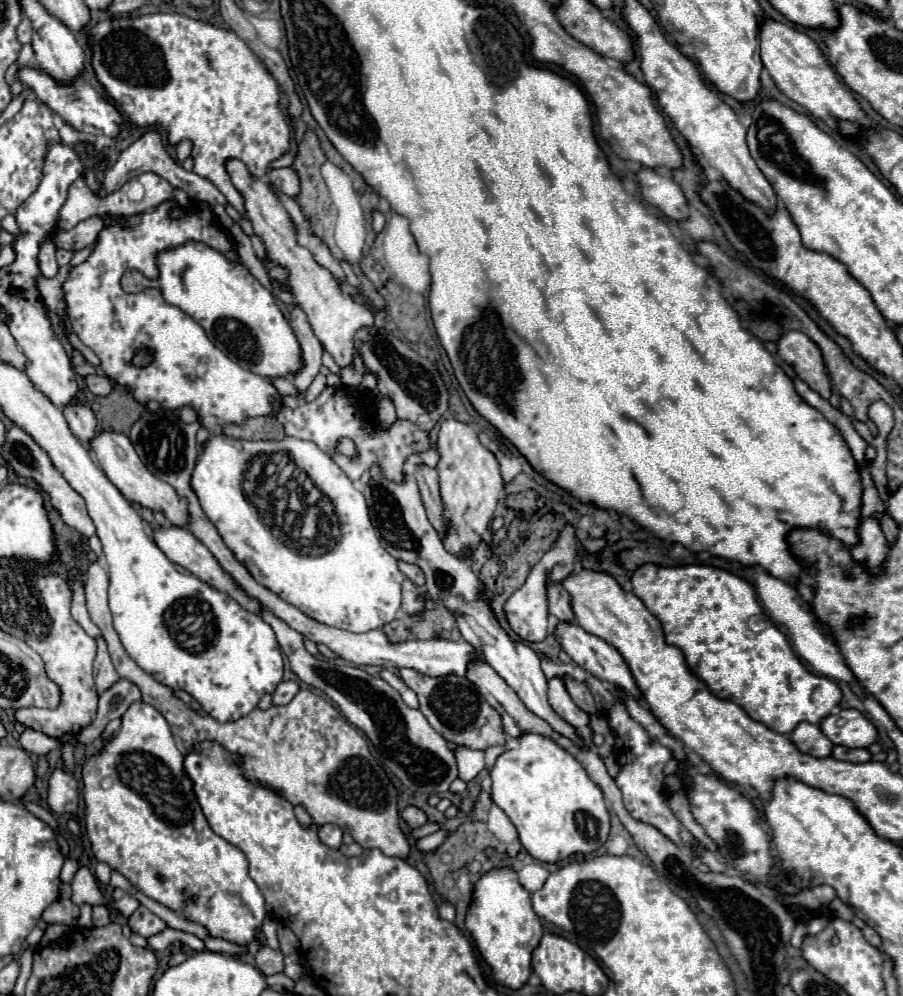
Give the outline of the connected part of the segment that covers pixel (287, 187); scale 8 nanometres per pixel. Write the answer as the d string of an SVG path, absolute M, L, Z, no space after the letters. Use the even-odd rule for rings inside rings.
M290 168L272 170L272 172L270 172L270 180L276 180L276 178L282 180L282 190L284 190L284 194L288 194L288 196L296 196L296 194L298 194L300 186L298 186L298 176L296 176L294 170L290 170Z

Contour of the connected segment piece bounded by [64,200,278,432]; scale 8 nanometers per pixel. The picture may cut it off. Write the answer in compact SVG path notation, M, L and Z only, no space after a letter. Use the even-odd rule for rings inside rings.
M176 200L162 202L150 214L138 214L128 218L126 226L114 224L106 226L90 254L90 258L72 268L64 292L68 302L68 318L72 330L80 336L82 344L88 346L100 358L100 368L122 386L130 386L132 396L146 404L148 400L158 400L162 408L174 410L182 406L192 406L202 426L222 432L226 422L242 422L250 416L266 416L272 412L272 402L278 390L262 376L240 368L224 352L214 348L214 344L204 334L204 328L194 322L180 308L166 304L158 290L146 288L138 294L126 294L120 288L120 278L126 270L140 270L146 278L156 278L158 270L154 256L166 248L184 244L186 240L198 240L218 248L218 252L238 260L228 232L214 220L212 208L208 204L194 204L188 216L172 220L168 216ZM146 346L158 358L158 368L130 368L134 352Z

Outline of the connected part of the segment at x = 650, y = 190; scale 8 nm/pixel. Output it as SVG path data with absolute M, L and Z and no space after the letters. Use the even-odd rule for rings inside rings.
M642 168L642 172L638 174L638 182L640 182L640 192L644 200L652 206L656 204L656 208L664 212L668 218L672 220L690 218L688 200L682 194L680 186L670 176L662 176L662 172L658 170Z

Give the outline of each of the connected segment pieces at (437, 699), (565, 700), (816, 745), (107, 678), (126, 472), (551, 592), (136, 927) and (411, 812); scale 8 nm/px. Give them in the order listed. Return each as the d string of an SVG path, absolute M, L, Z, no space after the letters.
M400 668L400 678L406 682L410 690L416 692L420 700L420 712L426 716L430 726L448 742L454 742L458 746L468 746L474 750L484 750L494 744L504 744L502 720L498 712L484 700L484 696L468 678L460 676L448 676L448 680L432 678L412 668Z
M554 676L548 680L548 702L554 708L556 714L560 714L566 722L574 724L576 732L584 738L588 746L592 746L592 730L588 726L588 714L582 712L570 698L570 694L564 688L564 682Z
M802 722L796 726L796 730L790 734L790 740L796 744L796 748L800 752L806 752L810 756L816 758L826 758L832 754L834 744L830 742L830 738L820 730L820 726L810 724L810 722Z
M102 636L96 638L96 644L98 644L98 654L96 654L96 660L94 660L94 680L96 680L96 688L98 692L104 692L108 690L114 682L120 680L116 668L112 666L112 660L108 656L108 650L106 650L106 642Z
M102 430L100 434L96 434L88 442L88 448L94 454L96 462L100 464L100 468L104 470L104 474L108 476L108 480L126 496L126 500L138 502L138 504L142 504L142 506L146 506L150 510L162 512L176 526L186 526L186 500L182 500L174 492L174 488L170 488L166 482L162 482L154 474L150 474L150 470L142 464L140 456L136 454L136 450L130 444L126 434Z
M546 582L548 590L548 610L562 622L574 622L574 612L570 604L568 592L562 588L560 582Z
M140 906L140 908L128 918L128 924L130 924L132 932L136 932L136 934L140 934L140 936L144 936L144 938L150 938L150 936L154 936L154 934L160 934L160 932L166 928L166 924L162 924L162 920L160 920L156 914L152 914L146 906Z
M408 806L408 808L402 812L402 818L404 818L410 826L422 826L422 824L426 824L424 812L420 812L420 810L414 808L414 806Z

